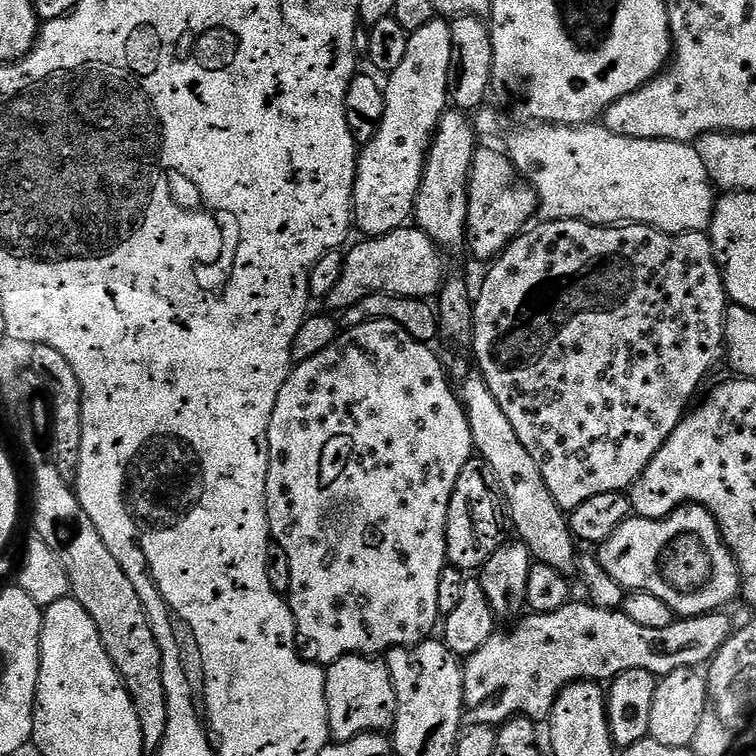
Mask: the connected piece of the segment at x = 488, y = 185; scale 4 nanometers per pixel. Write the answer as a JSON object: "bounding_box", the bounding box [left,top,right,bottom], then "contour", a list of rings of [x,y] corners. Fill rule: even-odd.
{"bounding_box":[466,147,539,261],"contour":[[[477,147],[472,159],[472,170],[468,174],[466,244],[469,249],[472,247],[472,252],[478,259],[495,261],[537,219],[539,207],[539,196],[532,185],[516,171],[508,155],[501,149],[499,152],[496,148]]]}

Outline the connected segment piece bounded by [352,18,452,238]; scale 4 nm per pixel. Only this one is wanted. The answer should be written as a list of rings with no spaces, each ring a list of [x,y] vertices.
[[[444,18],[431,20],[422,30],[414,30],[409,35],[402,63],[387,77],[388,84],[386,80],[383,85],[384,113],[378,134],[359,149],[356,161],[352,215],[355,227],[361,228],[365,237],[385,236],[413,219],[428,149],[450,104],[451,33],[451,23]]]

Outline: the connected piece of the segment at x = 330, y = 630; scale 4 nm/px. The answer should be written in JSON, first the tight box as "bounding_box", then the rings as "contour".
{"bounding_box":[266,320,474,666],"contour":[[[371,320],[362,326],[354,326],[341,331],[337,335],[335,342],[330,346],[326,346],[326,350],[322,350],[322,354],[314,354],[314,358],[306,358],[306,362],[296,364],[291,374],[286,378],[282,390],[278,390],[278,402],[274,406],[274,414],[270,418],[270,430],[268,431],[268,453],[270,454],[270,466],[266,474],[268,531],[274,543],[282,546],[282,550],[286,550],[286,558],[290,558],[290,590],[286,593],[286,599],[294,614],[296,635],[303,641],[302,655],[304,659],[312,661],[313,664],[327,666],[343,656],[376,656],[377,654],[387,653],[390,648],[410,648],[414,644],[421,644],[423,640],[429,639],[435,633],[432,632],[435,628],[437,631],[438,621],[441,619],[441,614],[438,610],[438,578],[442,578],[442,570],[448,564],[448,511],[450,510],[450,498],[454,494],[454,486],[458,482],[458,474],[462,474],[462,466],[466,466],[466,462],[473,459],[474,449],[464,407],[460,404],[457,393],[450,383],[449,373],[446,368],[440,365],[439,358],[431,352],[432,350],[429,345],[410,338],[410,334],[406,334],[406,330],[402,330],[402,326],[398,326],[394,322],[389,320]]]}

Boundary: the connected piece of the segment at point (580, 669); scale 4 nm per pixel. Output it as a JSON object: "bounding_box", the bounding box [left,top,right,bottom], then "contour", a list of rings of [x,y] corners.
{"bounding_box":[463,602,734,726],"contour":[[[569,602],[553,612],[525,615],[515,621],[513,632],[493,632],[482,650],[463,661],[464,707],[470,710],[475,723],[499,726],[518,715],[526,716],[533,722],[547,721],[558,694],[566,685],[577,680],[611,682],[626,670],[650,670],[659,678],[679,668],[707,665],[734,631],[731,615],[723,611],[680,618],[662,630],[646,630],[646,626],[630,622],[623,611],[611,612],[605,608],[594,608],[588,602],[583,603]]]}

